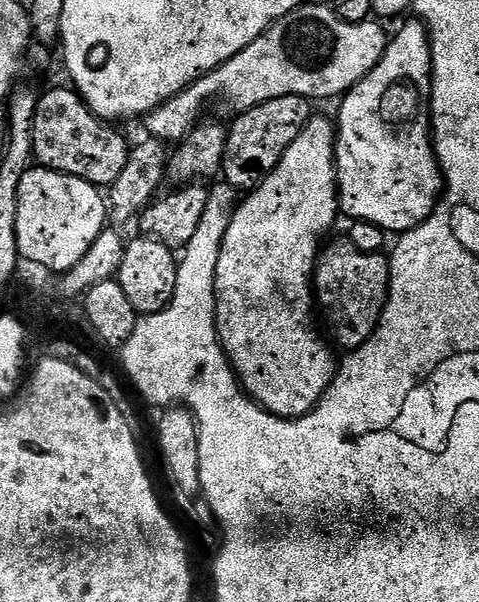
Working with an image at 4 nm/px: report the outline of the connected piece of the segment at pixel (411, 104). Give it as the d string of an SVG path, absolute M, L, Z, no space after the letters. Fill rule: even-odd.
M406 19L401 29L390 39L385 48L383 58L359 81L354 88L346 92L341 104L341 124L337 128L337 187L339 189L339 208L342 213L350 216L350 221L362 224L374 224L384 228L386 233L404 234L417 228L428 216L433 215L433 209L437 207L443 196L443 173L441 165L437 162L437 153L433 147L431 135L431 93L433 91L433 46L429 42L429 30L420 19Z

